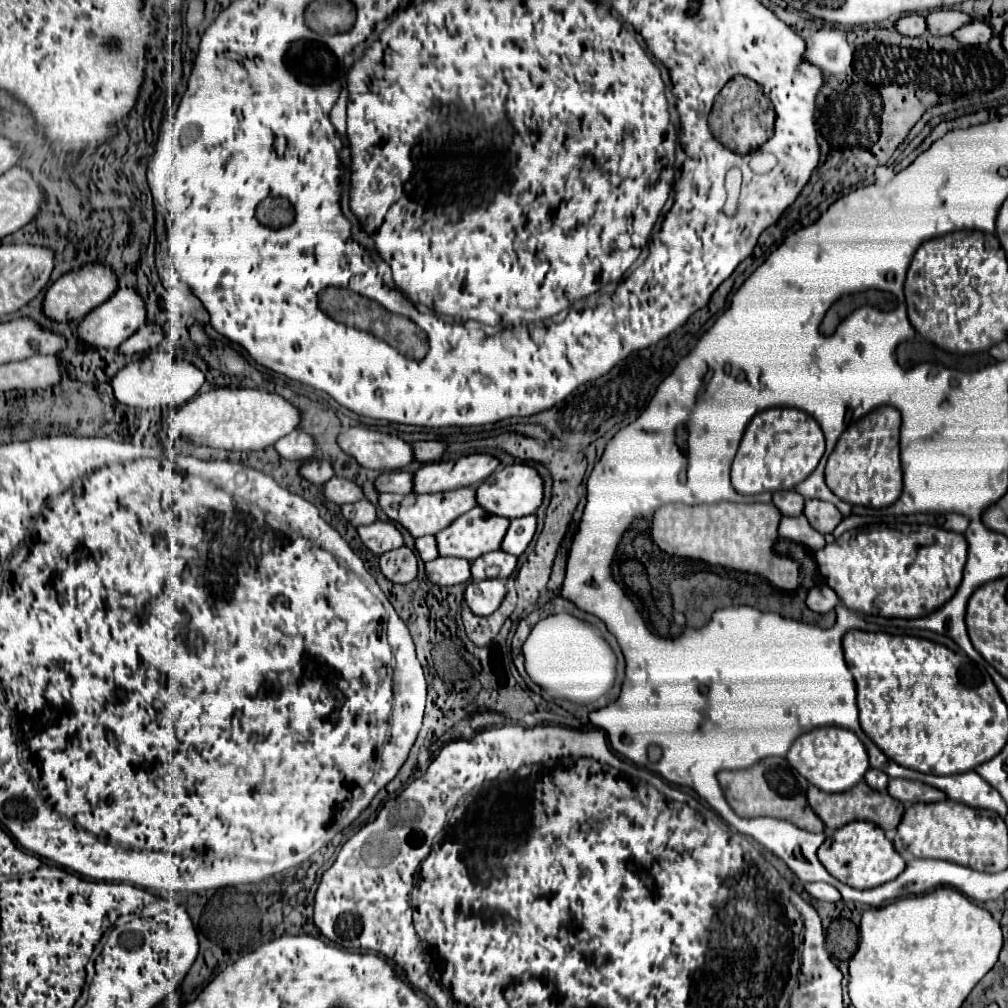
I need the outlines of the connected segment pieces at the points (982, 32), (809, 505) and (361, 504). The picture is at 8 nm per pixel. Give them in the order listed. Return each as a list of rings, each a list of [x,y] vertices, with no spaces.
[[[969,21],[967,25],[959,27],[953,37],[957,41],[961,41],[963,45],[979,45],[979,43],[987,43],[991,39],[991,27],[983,21]]]
[[[821,499],[805,501],[805,515],[807,515],[811,527],[817,529],[823,535],[833,533],[833,529],[843,519],[843,515],[839,513],[839,509],[833,503],[827,503],[827,501],[821,501]]]
[[[361,499],[361,501],[357,501],[357,503],[343,505],[343,507],[341,507],[341,515],[343,515],[353,527],[371,525],[371,523],[377,521],[375,507],[373,507],[367,499]]]

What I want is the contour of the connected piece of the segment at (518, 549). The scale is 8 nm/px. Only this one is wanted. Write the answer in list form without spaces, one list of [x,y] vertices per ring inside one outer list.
[[[529,515],[529,517],[519,517],[515,521],[511,521],[509,529],[507,529],[507,535],[503,539],[503,545],[501,549],[505,553],[511,553],[515,557],[519,557],[527,545],[531,543],[533,535],[535,535],[535,529],[537,529],[537,519],[535,515]]]

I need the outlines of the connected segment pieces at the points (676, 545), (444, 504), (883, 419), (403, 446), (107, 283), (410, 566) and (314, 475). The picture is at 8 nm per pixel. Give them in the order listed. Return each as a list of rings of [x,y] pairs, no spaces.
[[[715,503],[715,505],[665,505],[655,511],[655,525],[651,525],[651,533],[655,533],[655,541],[659,545],[671,545],[671,553],[687,553],[687,557],[703,557],[703,561],[719,561],[719,565],[731,565],[733,569],[755,569],[755,573],[765,575],[779,589],[793,591],[800,585],[799,567],[789,557],[773,552],[773,543],[777,539],[777,527],[781,521],[779,509],[773,503]]]
[[[469,487],[445,491],[445,493],[433,493],[433,495],[417,495],[417,493],[407,493],[407,495],[383,493],[383,495],[379,495],[379,507],[383,509],[383,513],[391,521],[397,521],[399,525],[403,525],[415,539],[423,537],[423,535],[437,535],[441,529],[449,527],[457,517],[461,517],[475,505],[477,505],[475,491]]]
[[[885,405],[867,413],[843,431],[825,467],[825,483],[841,501],[865,507],[885,507],[897,501],[903,489],[900,427],[901,413],[895,407]]]
[[[351,427],[339,433],[337,443],[365,469],[395,471],[403,469],[413,461],[409,443],[399,437],[371,431],[365,427]]]
[[[85,265],[79,271],[71,271],[63,277],[59,277],[45,293],[43,299],[43,313],[47,319],[57,321],[57,323],[69,323],[69,321],[79,321],[85,317],[89,311],[105,303],[117,289],[117,275],[105,267],[105,265]]]
[[[399,547],[395,551],[387,551],[381,557],[381,573],[391,583],[411,583],[417,577],[417,557],[411,549]]]
[[[305,461],[299,467],[299,475],[307,481],[311,481],[313,485],[323,485],[325,481],[329,481],[335,473],[329,461]]]

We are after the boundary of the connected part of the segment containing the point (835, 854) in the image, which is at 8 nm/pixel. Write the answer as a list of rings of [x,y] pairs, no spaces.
[[[851,821],[831,835],[831,843],[819,851],[819,861],[841,883],[855,889],[873,889],[893,881],[905,869],[903,857],[893,849],[893,843],[883,835],[883,829],[871,821]]]

